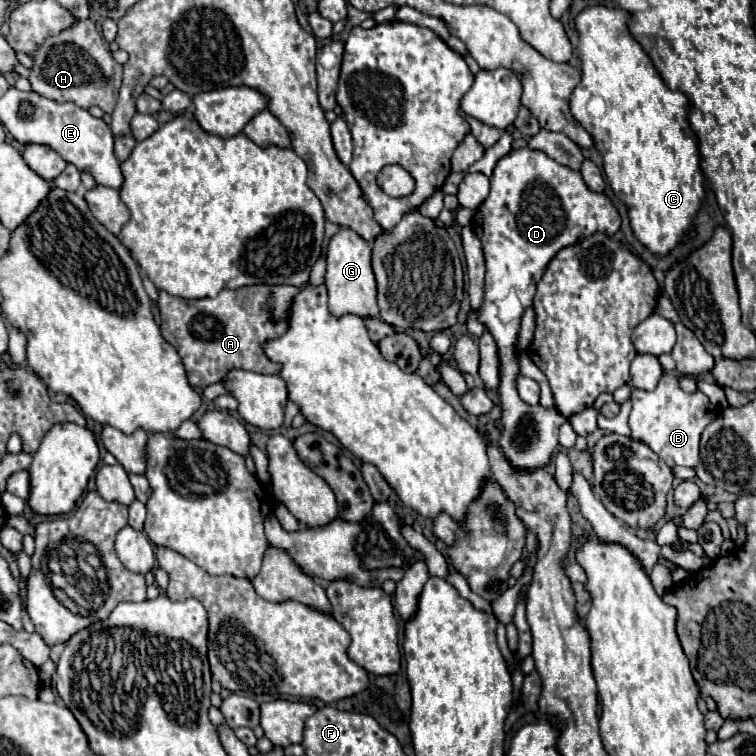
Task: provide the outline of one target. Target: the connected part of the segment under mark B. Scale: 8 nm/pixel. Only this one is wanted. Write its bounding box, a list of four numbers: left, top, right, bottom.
[628,374,718,468]

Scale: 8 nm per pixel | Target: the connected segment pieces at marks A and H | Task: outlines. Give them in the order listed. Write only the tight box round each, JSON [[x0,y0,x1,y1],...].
[[158,284,300,390],[30,20,122,112]]

